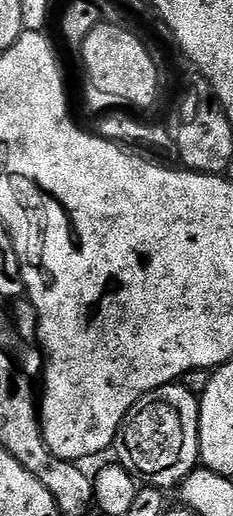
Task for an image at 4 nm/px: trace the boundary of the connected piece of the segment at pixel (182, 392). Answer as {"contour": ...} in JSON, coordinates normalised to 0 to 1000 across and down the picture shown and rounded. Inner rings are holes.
{"contour":[[[785,742],[644,758],[541,804],[489,857],[494,891],[588,934],[691,952],[768,942],[858,893],[858,769]]]}

